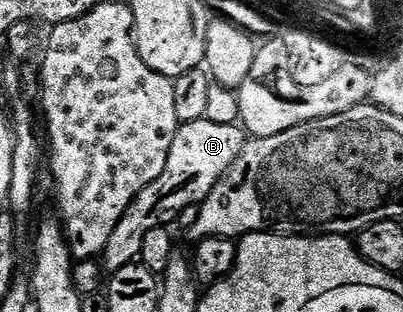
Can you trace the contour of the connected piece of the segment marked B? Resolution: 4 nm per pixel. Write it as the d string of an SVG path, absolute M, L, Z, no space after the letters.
M209 118L180 124L166 159L165 171L142 192L138 192L118 220L114 232L111 232L102 255L103 269L115 272L133 265L142 252L142 240L146 232L175 223L182 208L199 206L205 202L212 189L224 179L230 164L238 160L245 141L245 131L239 125L214 124Z

